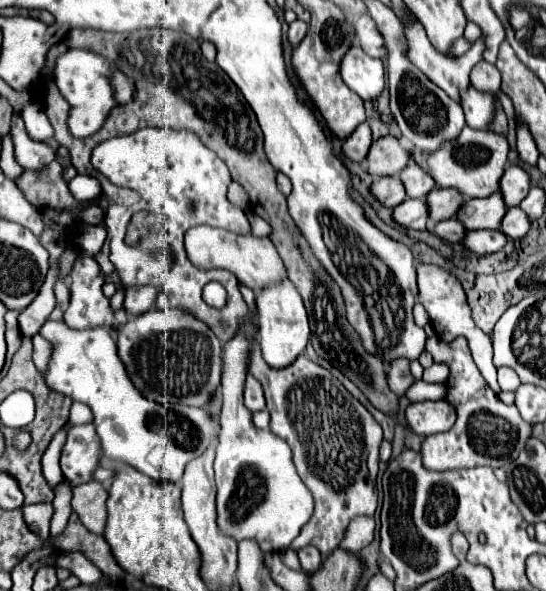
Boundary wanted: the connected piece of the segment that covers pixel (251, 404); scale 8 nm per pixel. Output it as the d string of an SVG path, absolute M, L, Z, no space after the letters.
M247 375L247 379L245 379L243 403L249 411L263 411L265 409L265 397L263 397L261 383L253 375Z

